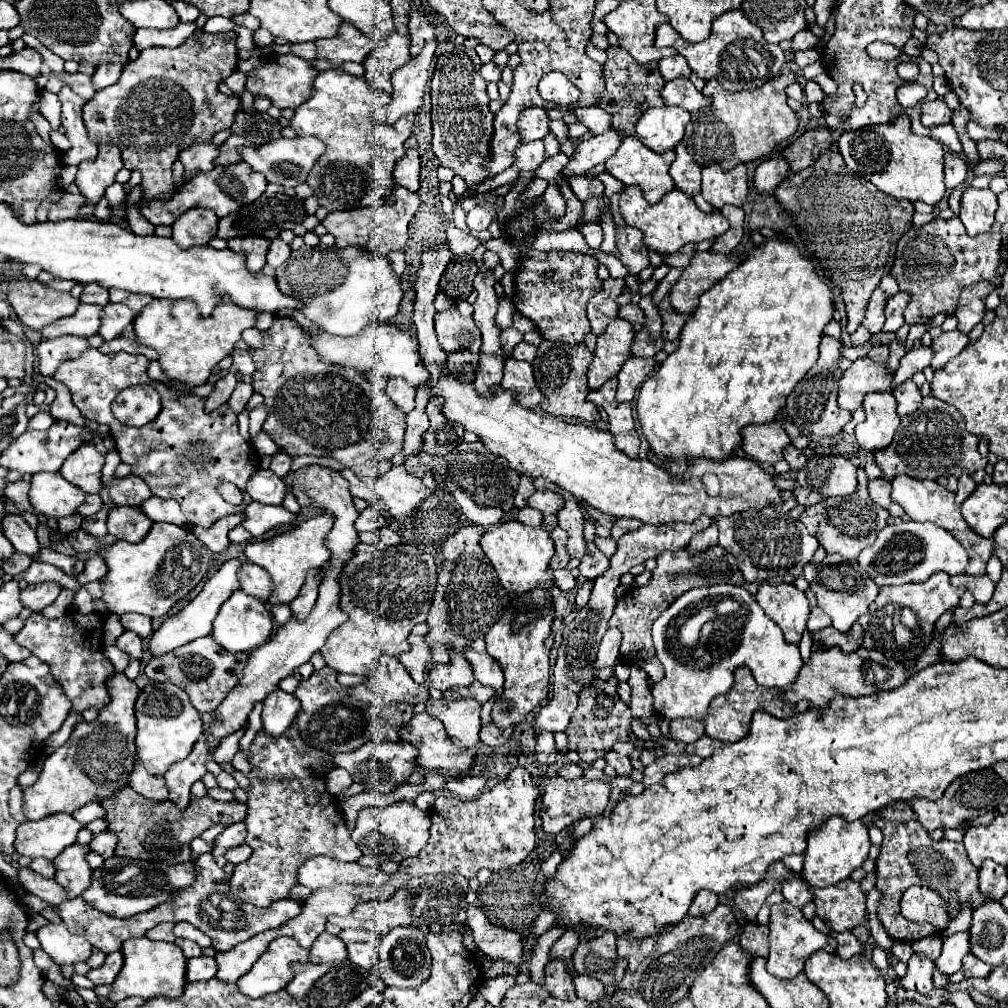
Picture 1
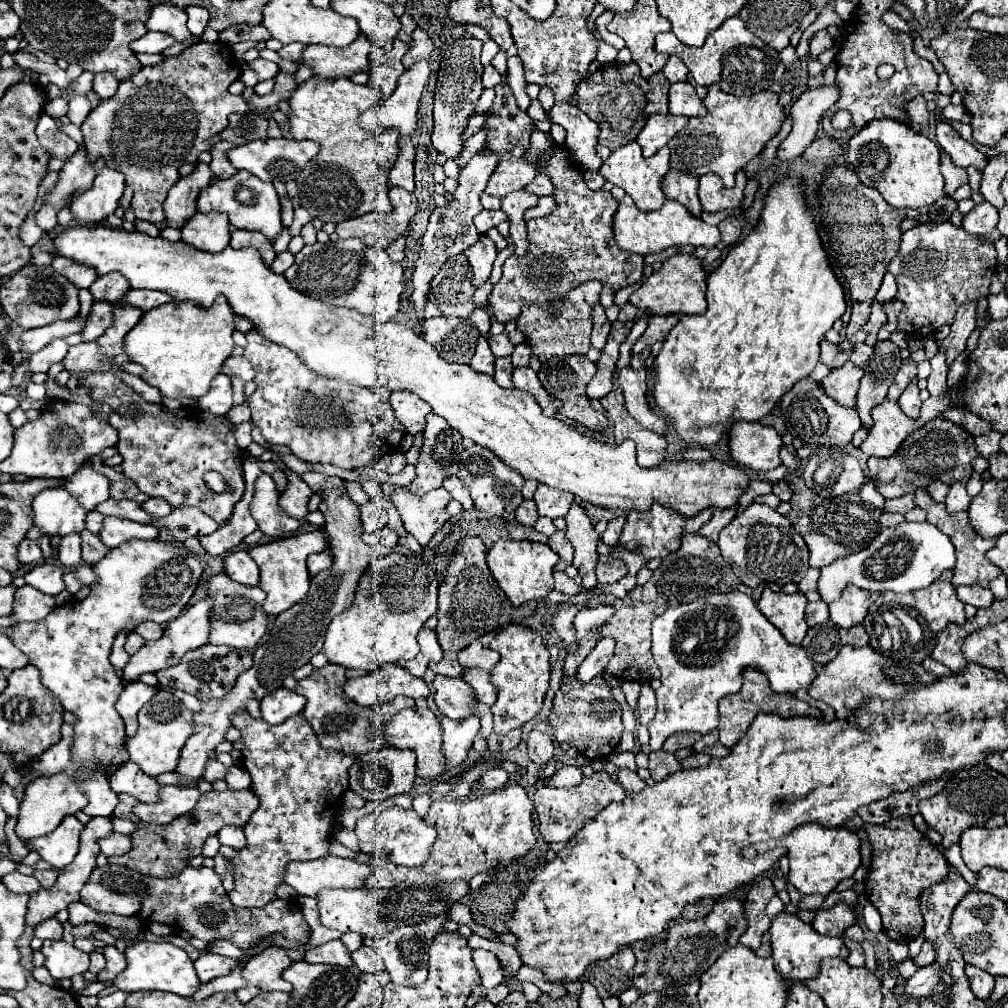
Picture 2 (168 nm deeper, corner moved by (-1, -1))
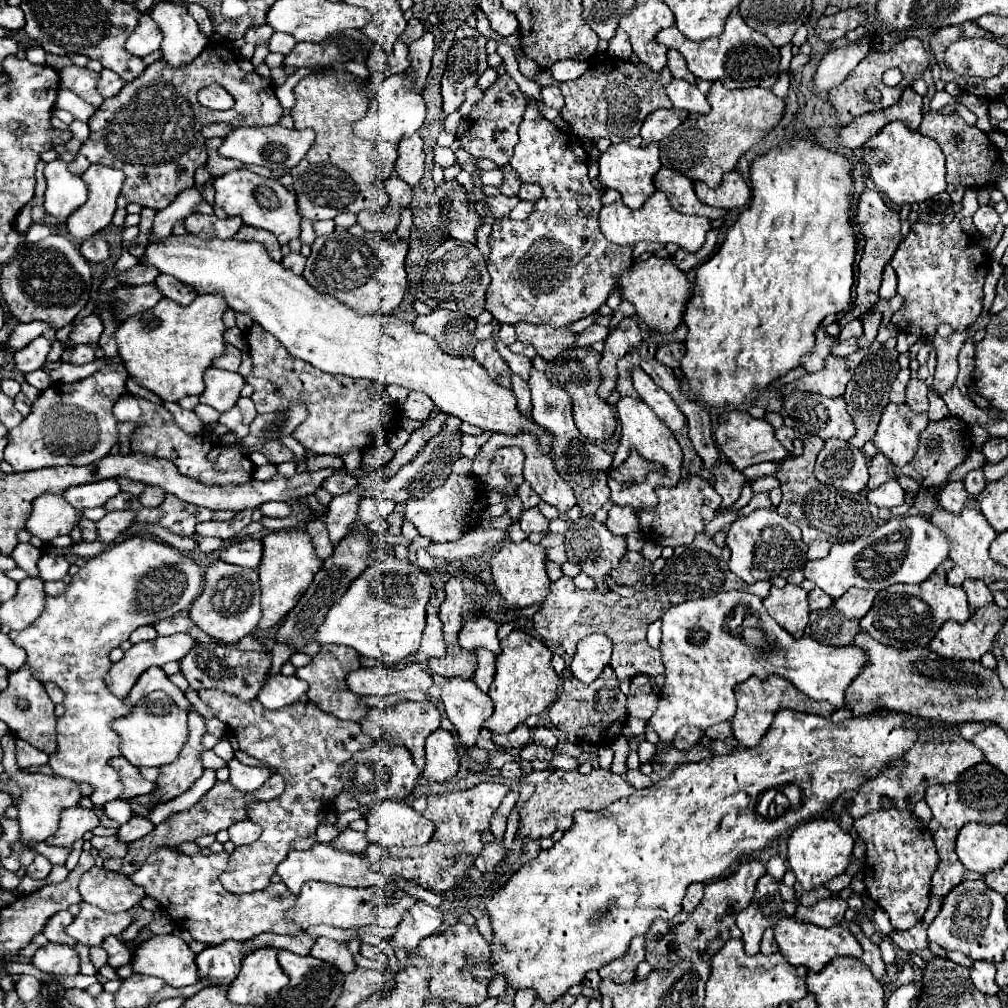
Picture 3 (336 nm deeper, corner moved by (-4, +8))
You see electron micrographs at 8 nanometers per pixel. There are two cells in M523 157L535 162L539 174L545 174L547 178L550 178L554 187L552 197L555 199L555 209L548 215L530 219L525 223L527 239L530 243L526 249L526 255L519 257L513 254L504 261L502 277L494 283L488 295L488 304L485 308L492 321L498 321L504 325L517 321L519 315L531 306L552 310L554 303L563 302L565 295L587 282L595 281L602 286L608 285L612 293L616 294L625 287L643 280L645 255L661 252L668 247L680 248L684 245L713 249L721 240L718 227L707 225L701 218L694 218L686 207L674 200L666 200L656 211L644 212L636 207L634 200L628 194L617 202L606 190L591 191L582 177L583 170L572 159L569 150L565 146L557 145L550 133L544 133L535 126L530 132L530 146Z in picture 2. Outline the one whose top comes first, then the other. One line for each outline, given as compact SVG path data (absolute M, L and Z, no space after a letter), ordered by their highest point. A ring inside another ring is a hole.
M535 126L530 132L530 146L523 157L535 162L539 174L545 174L547 178L550 178L554 187L552 197L555 199L555 209L548 215L530 219L525 223L530 245L523 257L513 254L504 261L502 277L497 283L494 283L485 307L490 320L506 325L511 321L517 321L519 315L531 306L552 310L554 303L563 302L565 295L587 282L595 281L602 286L608 285L612 289L612 293L616 294L625 287L643 280L644 256L619 250L615 242L614 232L611 230L611 220L618 207L618 202L612 194L603 189L591 191L582 177L583 170L572 159L569 150L565 146L557 145L550 133L544 133Z
M628 194L618 202L618 207L611 220L611 230L619 250L630 254L649 255L661 252L668 247L692 245L692 247L704 247L713 249L720 242L721 236L718 227L707 225L701 218L694 218L678 202L666 200L656 211L640 211L634 200Z

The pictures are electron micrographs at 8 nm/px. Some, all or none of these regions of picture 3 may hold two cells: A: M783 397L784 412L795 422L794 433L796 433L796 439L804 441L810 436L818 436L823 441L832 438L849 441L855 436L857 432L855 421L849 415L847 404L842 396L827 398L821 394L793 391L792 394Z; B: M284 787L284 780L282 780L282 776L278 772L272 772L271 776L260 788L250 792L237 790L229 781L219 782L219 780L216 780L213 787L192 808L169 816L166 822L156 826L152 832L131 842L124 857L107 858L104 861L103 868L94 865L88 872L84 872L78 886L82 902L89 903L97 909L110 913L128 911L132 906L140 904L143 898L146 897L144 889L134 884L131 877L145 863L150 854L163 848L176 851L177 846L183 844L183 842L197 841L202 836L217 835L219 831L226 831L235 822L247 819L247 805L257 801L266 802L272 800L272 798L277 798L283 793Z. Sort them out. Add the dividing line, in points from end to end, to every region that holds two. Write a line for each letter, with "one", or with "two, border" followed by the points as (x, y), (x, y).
A: one
B: two, border (103, 867), (120, 872), (130, 878)

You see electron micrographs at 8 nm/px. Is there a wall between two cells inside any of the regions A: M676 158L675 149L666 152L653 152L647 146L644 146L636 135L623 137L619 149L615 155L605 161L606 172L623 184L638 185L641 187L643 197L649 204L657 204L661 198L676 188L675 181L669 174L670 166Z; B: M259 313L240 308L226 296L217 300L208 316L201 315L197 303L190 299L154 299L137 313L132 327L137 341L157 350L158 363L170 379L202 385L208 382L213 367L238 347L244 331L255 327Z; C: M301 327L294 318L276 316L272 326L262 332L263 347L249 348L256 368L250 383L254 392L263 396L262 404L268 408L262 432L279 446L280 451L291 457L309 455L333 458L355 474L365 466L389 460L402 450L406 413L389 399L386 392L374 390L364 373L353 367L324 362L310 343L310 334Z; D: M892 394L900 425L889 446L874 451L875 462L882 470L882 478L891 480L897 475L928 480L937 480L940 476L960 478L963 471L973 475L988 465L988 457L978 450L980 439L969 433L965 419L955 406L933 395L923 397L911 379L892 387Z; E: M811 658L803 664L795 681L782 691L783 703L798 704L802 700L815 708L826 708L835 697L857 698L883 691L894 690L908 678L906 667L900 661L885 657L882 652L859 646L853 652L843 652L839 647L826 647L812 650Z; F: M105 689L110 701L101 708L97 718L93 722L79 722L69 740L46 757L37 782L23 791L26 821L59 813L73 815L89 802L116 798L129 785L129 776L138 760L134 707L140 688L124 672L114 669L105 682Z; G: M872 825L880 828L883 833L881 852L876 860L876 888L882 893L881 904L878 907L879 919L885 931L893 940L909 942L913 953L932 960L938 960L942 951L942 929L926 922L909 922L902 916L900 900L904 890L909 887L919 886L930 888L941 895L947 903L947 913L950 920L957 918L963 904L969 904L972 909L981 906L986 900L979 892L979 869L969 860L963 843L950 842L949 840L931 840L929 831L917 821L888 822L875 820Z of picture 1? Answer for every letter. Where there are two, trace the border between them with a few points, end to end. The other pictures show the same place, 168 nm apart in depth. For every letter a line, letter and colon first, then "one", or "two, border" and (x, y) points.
A: one
B: one
C: one
D: two, border (923, 397), (916, 410), (900, 417)
E: one
F: one
G: two, border (939, 935), (929, 935), (910, 943)

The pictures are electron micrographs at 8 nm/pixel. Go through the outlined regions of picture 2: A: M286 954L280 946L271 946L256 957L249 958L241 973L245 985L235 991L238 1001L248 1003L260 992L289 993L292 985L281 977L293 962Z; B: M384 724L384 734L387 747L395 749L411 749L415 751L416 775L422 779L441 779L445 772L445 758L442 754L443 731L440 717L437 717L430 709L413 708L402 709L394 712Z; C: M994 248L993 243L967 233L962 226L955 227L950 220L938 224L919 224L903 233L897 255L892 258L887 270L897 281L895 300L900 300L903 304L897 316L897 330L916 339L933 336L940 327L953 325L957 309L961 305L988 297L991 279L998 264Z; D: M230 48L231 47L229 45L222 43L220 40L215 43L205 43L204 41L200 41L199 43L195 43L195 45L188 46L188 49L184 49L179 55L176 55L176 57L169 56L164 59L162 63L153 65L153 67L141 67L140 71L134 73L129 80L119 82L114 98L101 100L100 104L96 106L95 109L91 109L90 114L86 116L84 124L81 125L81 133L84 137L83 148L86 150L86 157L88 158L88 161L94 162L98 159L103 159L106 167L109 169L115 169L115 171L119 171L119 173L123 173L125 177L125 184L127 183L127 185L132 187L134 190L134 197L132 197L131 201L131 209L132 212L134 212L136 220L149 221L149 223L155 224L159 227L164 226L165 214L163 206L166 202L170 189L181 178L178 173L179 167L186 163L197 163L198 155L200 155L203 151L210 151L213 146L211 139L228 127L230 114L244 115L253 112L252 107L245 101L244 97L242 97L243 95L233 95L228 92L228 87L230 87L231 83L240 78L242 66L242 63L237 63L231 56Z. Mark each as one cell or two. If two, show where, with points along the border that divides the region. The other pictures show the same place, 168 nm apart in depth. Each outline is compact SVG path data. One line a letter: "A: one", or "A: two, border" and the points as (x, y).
A: one
B: one
C: one
D: one

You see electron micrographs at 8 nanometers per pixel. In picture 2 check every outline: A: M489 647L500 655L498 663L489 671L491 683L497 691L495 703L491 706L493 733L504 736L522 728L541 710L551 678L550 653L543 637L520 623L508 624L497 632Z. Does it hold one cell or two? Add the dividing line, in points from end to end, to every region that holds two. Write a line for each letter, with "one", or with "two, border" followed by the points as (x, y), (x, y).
A: one

